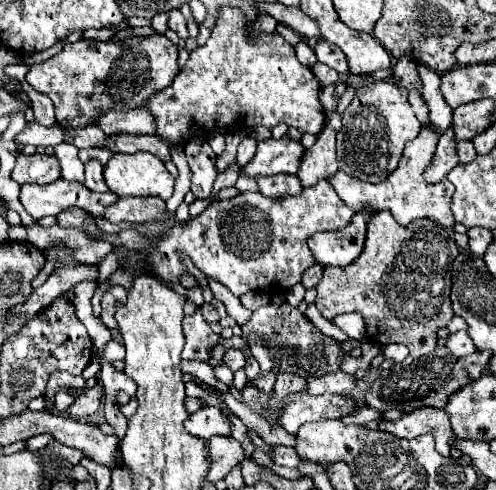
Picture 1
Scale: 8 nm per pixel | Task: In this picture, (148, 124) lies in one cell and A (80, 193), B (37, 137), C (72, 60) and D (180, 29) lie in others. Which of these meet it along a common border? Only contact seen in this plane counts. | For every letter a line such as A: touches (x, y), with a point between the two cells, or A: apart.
A: apart
B: apart
C: touches (118, 110)
D: apart

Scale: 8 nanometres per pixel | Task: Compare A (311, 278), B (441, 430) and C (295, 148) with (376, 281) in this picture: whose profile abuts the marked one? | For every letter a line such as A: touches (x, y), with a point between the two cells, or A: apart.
A: touches (320, 278)
B: apart
C: apart

